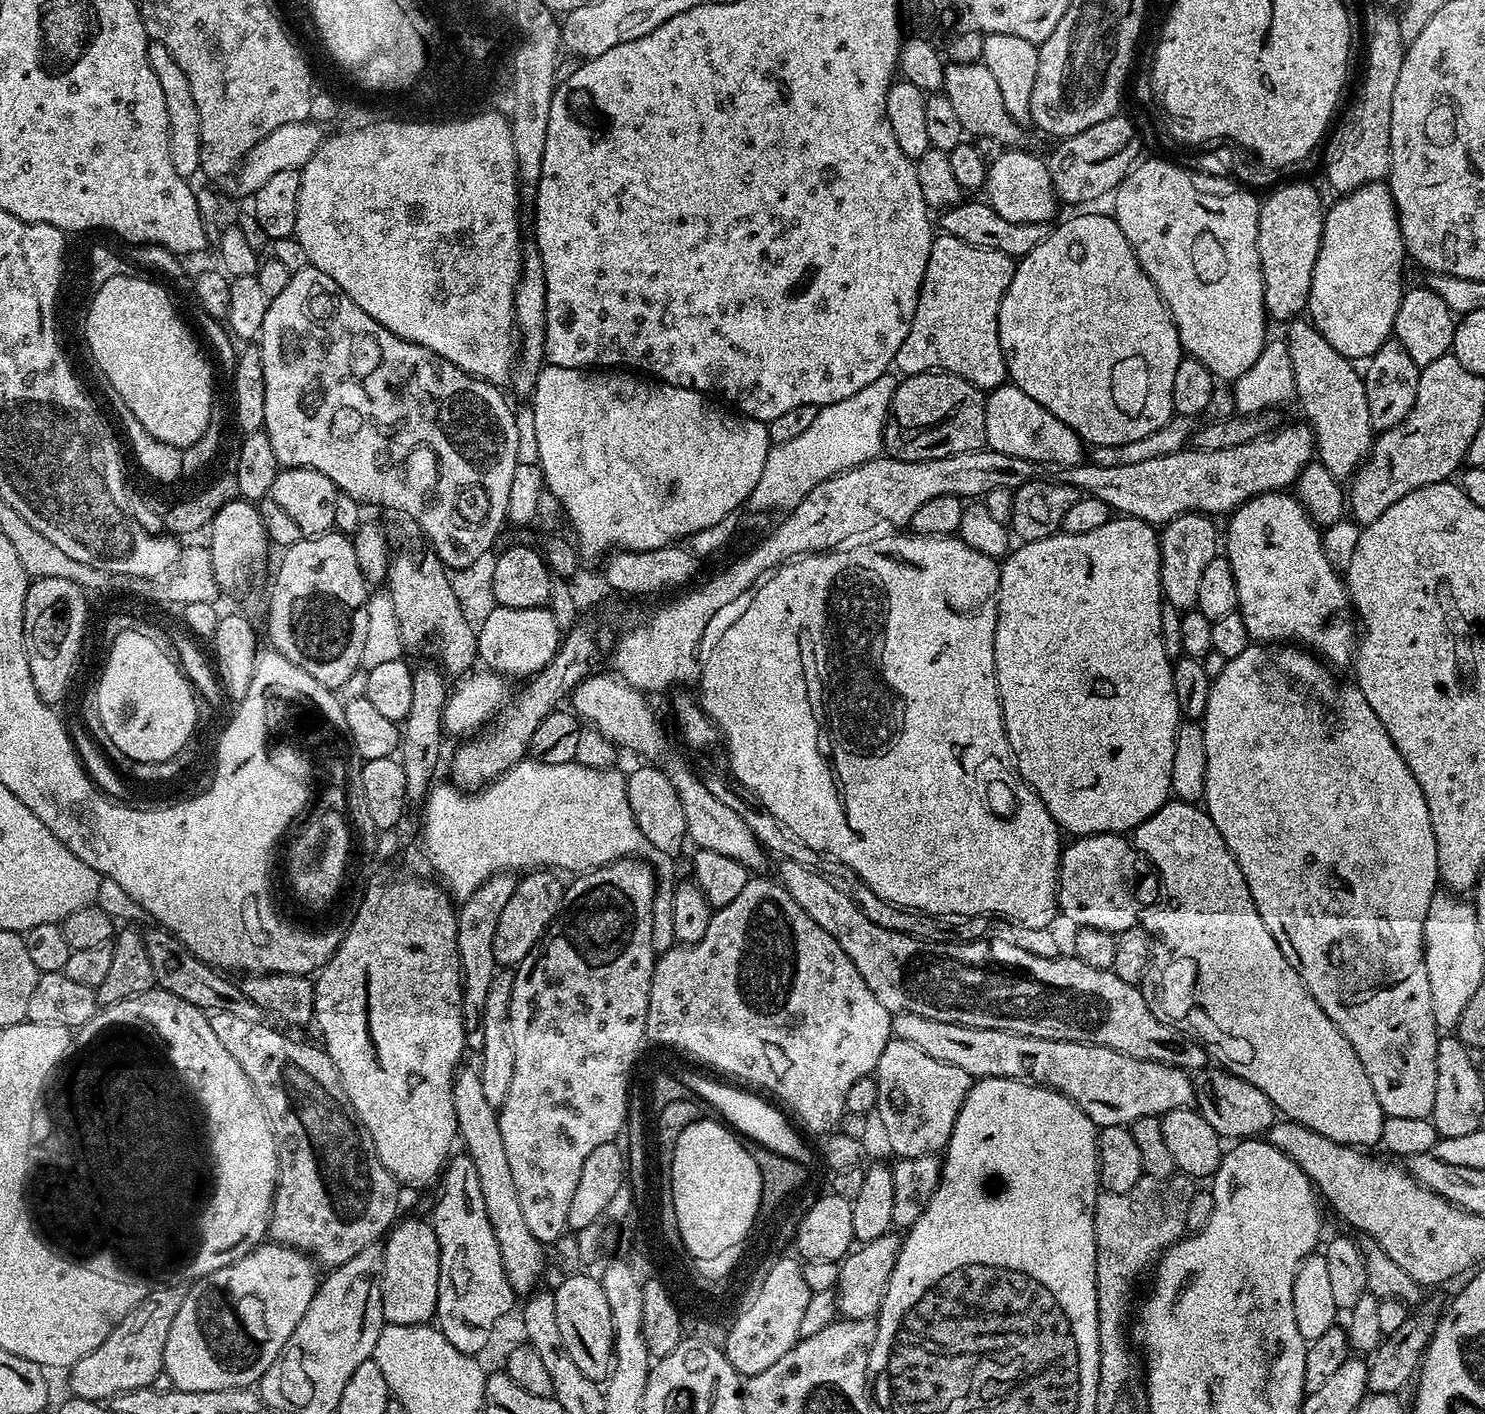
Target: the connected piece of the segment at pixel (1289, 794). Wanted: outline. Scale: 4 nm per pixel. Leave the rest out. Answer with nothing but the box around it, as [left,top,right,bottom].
[1202,642,1440,1118]

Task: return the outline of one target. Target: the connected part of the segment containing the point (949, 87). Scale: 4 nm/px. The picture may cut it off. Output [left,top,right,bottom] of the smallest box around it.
[943,64,1025,150]

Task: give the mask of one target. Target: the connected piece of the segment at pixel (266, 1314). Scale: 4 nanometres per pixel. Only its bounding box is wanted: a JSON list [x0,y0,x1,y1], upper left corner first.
[163,1242,318,1392]

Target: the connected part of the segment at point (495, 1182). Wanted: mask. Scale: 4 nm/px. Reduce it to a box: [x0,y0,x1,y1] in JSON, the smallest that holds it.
[452,1066,545,1294]

